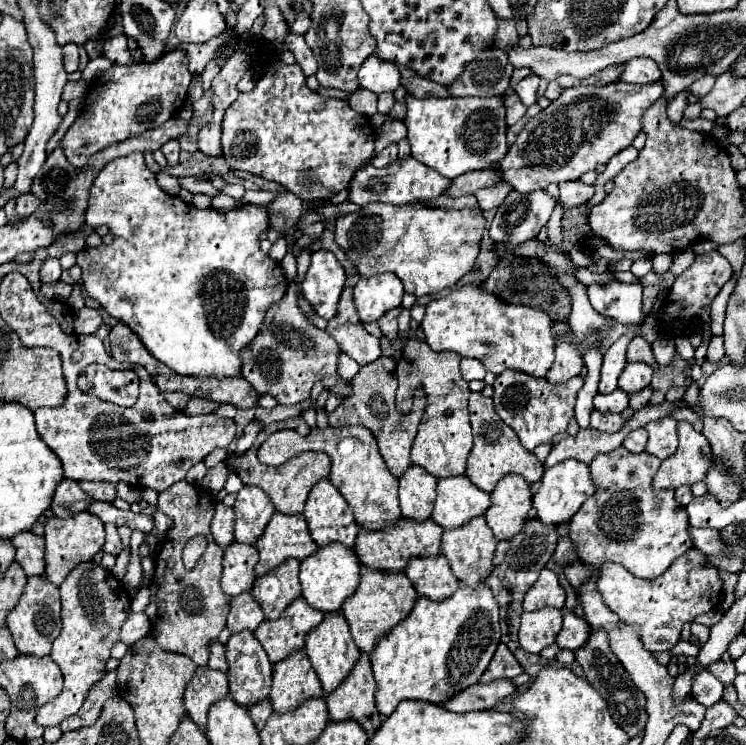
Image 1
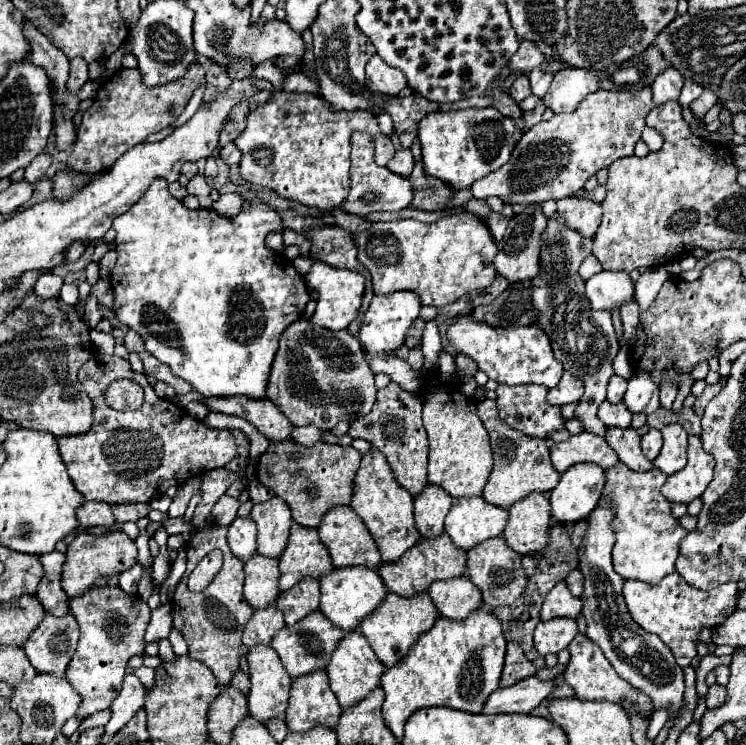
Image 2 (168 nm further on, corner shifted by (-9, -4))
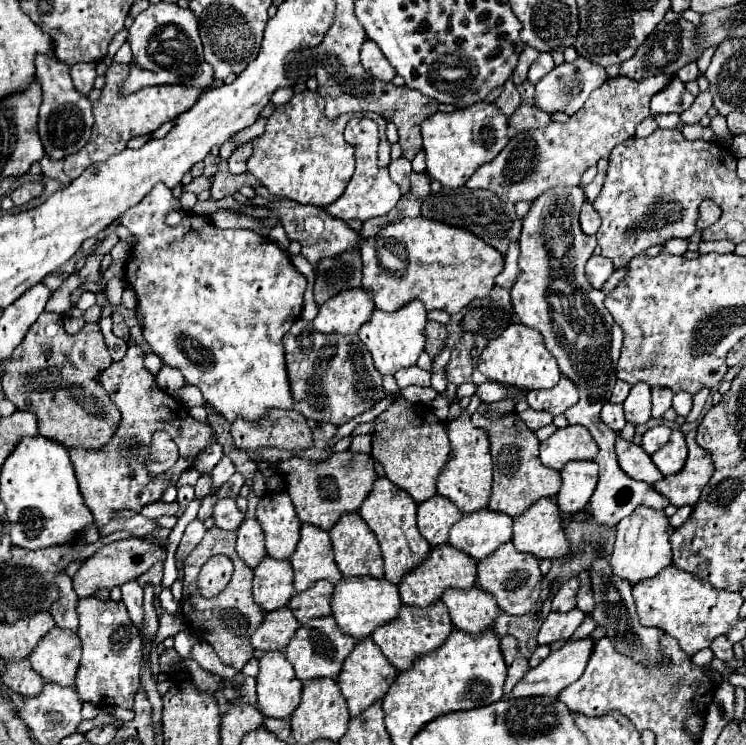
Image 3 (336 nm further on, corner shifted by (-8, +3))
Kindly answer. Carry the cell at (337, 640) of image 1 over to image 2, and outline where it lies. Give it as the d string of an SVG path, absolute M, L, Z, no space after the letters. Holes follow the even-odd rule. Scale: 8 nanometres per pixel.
M352 630L352 634L346 634L340 640L340 646L336 646L336 650L332 652L332 658L326 666L326 672L330 678L330 688L336 694L342 708L348 708L354 702L364 700L364 696L380 684L380 676L384 670L386 670L384 664L376 658L376 654L370 650L368 640L358 630Z

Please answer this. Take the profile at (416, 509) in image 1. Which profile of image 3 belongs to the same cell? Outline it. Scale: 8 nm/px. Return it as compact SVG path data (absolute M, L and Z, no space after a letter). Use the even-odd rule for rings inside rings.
M441 495L427 499L417 509L417 527L433 547L445 545L449 541L449 529L459 519L461 511Z

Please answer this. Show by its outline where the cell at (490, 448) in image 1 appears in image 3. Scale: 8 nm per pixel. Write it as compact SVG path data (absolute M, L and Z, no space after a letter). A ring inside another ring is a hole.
M485 403L479 405L479 409L473 413L471 421L475 427L487 431L489 443L491 443L491 457L493 457L493 495L489 509L507 513L509 517L519 517L531 503L537 503L543 497L555 497L561 487L561 475L555 469L545 467L539 461L539 439L527 425L521 421L519 415L511 413L501 419L487 419L485 415Z

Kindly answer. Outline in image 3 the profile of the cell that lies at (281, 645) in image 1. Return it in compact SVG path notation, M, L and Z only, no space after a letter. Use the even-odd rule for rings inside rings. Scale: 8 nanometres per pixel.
M319 617L319 619L311 619L309 623L297 629L297 633L293 635L291 643L285 649L285 657L293 663L297 679L301 681L311 681L321 677L337 679L353 647L355 647L355 639L351 639L349 635L343 635L343 631L339 631L333 617Z

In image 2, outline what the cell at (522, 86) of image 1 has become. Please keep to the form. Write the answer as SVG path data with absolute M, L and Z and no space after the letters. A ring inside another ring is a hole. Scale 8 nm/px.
M534 68L530 74L530 88L532 88L532 94L544 98L544 94L548 92L548 86L552 82L552 74L544 74L540 68Z

